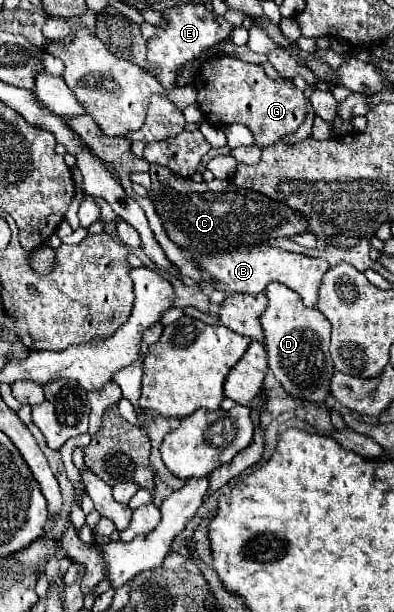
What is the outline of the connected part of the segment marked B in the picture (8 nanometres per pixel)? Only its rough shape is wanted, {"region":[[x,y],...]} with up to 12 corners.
{"region":[[256,245],[196,257],[216,287],[262,293],[278,281],[306,307],[328,261]]}

